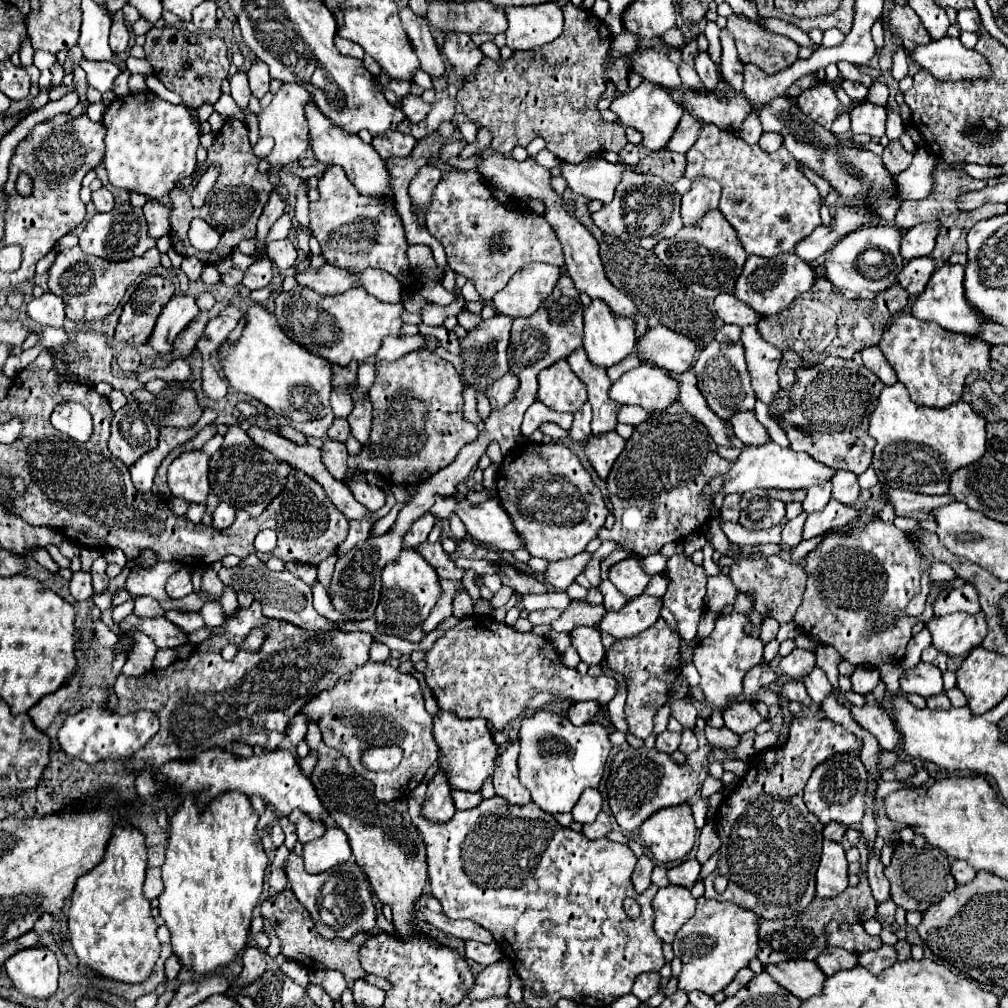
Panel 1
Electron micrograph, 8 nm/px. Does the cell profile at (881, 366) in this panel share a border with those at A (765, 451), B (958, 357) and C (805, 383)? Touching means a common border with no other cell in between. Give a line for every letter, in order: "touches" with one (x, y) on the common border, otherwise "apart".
A: apart
B: touches (887, 363)
C: touches (870, 371)

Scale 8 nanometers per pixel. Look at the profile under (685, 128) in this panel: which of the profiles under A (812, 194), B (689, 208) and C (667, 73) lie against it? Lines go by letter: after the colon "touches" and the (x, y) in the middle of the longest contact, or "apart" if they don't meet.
A: touches (696, 140)
B: apart
C: apart

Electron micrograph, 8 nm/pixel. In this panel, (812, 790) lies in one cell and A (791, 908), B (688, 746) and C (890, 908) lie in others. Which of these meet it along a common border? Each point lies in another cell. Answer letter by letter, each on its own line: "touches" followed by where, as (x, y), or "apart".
A: touches (809, 777)
B: apart
C: apart

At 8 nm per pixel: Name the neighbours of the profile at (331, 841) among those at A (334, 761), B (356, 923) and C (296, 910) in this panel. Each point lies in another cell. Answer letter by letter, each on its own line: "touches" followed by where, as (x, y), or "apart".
A: touches (346, 835)
B: touches (323, 871)
C: apart

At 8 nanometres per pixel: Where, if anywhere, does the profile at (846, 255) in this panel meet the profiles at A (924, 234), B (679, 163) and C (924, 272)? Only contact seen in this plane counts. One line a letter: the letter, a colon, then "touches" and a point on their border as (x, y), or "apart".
A: touches (899, 247)
B: apart
C: touches (899, 271)

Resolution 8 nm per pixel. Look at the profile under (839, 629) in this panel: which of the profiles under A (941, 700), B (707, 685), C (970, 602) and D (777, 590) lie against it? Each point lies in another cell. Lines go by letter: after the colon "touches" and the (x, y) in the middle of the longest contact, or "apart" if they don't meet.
A: apart
B: apart
C: touches (932, 607)
D: touches (804, 590)

